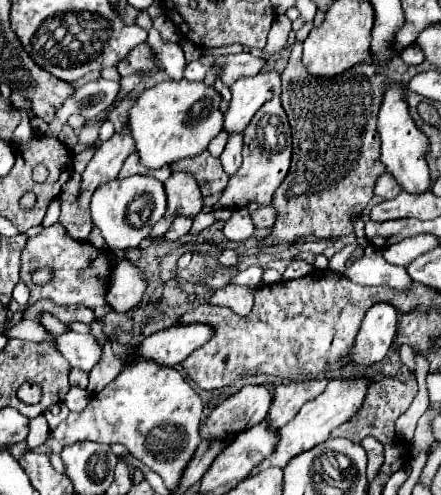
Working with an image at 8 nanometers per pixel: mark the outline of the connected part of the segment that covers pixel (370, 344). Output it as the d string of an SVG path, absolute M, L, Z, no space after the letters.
M388 302L374 304L360 326L360 332L354 342L354 350L350 350L352 362L358 364L374 364L382 360L396 336L398 330L398 312Z

